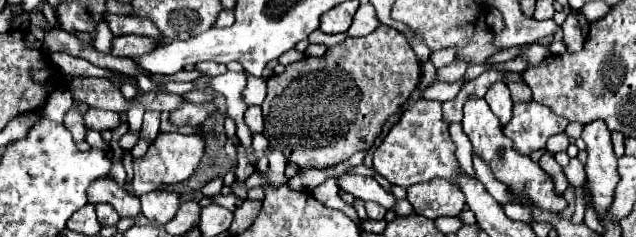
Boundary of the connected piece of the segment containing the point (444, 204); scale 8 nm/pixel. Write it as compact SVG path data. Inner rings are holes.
M444 178L406 188L406 200L412 204L416 214L424 214L424 218L430 220L458 216L464 208L464 194L460 194L460 190L450 182L444 182Z

